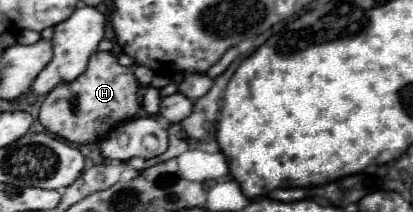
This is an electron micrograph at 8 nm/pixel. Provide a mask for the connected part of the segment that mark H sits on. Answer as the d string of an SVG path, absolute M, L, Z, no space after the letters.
M96 52L86 72L82 72L74 82L56 86L42 102L40 122L52 134L72 142L72 144L94 144L100 142L110 128L116 124L130 120L140 104L138 104L138 82L134 78L134 70L128 66L120 66L112 52Z

